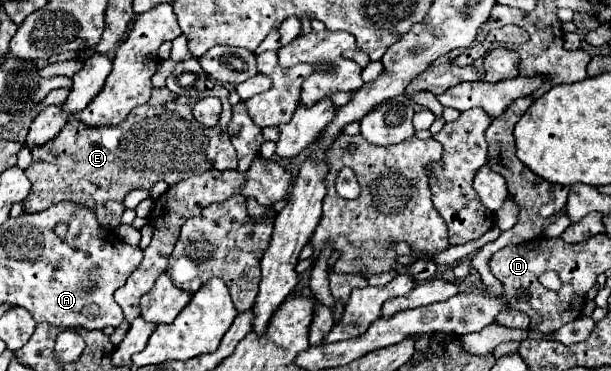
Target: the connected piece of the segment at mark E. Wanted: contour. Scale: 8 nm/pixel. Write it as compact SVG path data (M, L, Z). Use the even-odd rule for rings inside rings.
M215 84L207 96L217 96L223 102L223 116L215 126L203 126L193 118L197 98L175 96L167 88L153 90L151 100L145 106L137 106L121 126L87 128L77 120L69 120L53 142L31 150L33 162L25 174L33 186L21 202L23 212L41 212L57 202L69 200L79 206L89 206L103 228L117 228L125 210L123 198L131 190L149 190L159 180L173 186L211 168L235 170L237 154L227 134L231 120L229 90Z

